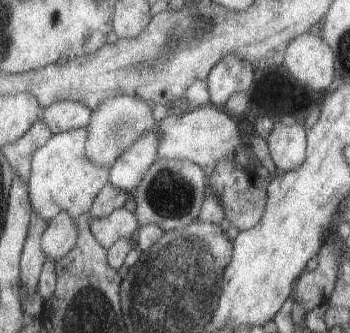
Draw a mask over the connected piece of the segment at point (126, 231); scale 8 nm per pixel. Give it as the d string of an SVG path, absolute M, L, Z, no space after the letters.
M116 209L106 219L94 219L90 215L90 231L104 249L110 249L120 239L134 241L138 227L140 223L136 219L136 213L130 213L126 209Z

